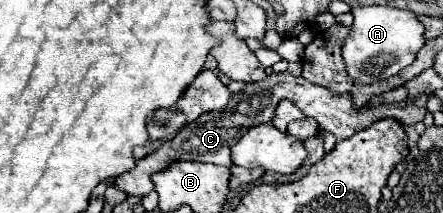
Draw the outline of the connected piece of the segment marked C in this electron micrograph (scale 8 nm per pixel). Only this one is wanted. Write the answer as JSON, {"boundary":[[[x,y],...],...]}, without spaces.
{"boundary":[[[273,72],[269,76],[265,76],[261,82],[253,82],[247,84],[243,92],[237,92],[231,96],[229,104],[225,110],[219,112],[207,112],[203,116],[199,116],[199,120],[187,124],[173,140],[161,144],[155,152],[147,154],[145,158],[137,160],[137,166],[125,174],[121,174],[119,178],[115,178],[115,186],[125,192],[127,196],[147,196],[153,190],[151,184],[151,174],[157,172],[159,168],[165,168],[171,160],[203,160],[203,162],[211,162],[211,164],[219,164],[219,166],[227,166],[231,168],[231,146],[255,124],[263,124],[263,122],[271,122],[271,118],[275,116],[275,108],[279,100],[291,100],[305,116],[311,116],[319,122],[321,128],[329,130],[331,134],[335,134],[337,138],[349,138],[355,132],[371,126],[377,120],[383,118],[395,118],[401,124],[415,124],[419,120],[423,120],[425,116],[425,98],[427,94],[421,94],[417,98],[417,102],[403,102],[403,104],[381,104],[375,108],[361,108],[355,110],[351,104],[349,96],[335,96],[331,90],[311,84],[307,82],[303,76],[293,76],[291,72]]]}

